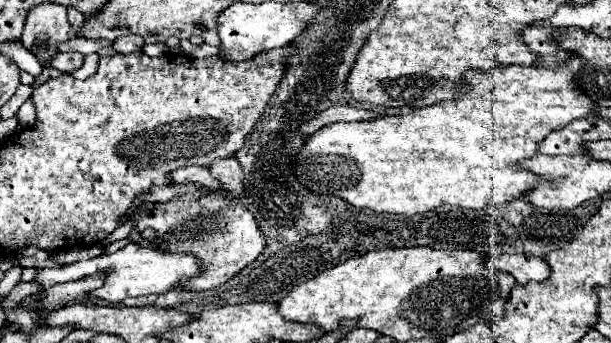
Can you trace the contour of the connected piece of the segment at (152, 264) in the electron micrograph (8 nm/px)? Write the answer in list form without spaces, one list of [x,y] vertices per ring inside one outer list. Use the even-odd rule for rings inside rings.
[[[128,244],[114,254],[102,254],[96,258],[90,258],[90,260],[80,260],[80,262],[58,266],[58,268],[40,268],[36,274],[36,282],[42,286],[42,290],[48,290],[54,284],[78,280],[84,276],[92,276],[96,272],[104,272],[104,284],[98,290],[90,292],[90,296],[98,298],[98,300],[106,300],[110,304],[116,304],[128,296],[168,292],[168,290],[176,288],[178,282],[182,282],[184,278],[200,272],[200,262],[198,262],[198,258],[192,258],[192,254],[170,254],[170,252],[160,252],[156,248]]]

